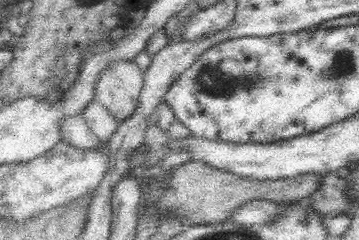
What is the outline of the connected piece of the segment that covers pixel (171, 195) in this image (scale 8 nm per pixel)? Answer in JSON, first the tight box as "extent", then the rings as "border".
{"extent":[161,160,326,224],"border":[[[194,160],[177,166],[169,187],[163,194],[161,210],[164,206],[173,208],[176,214],[181,214],[187,224],[210,223],[226,221],[228,210],[240,206],[242,202],[260,199],[277,204],[306,200],[316,192],[326,176],[324,172],[304,172],[286,178],[256,178],[255,176],[242,176],[232,172],[225,166],[210,164],[205,160]]]}

